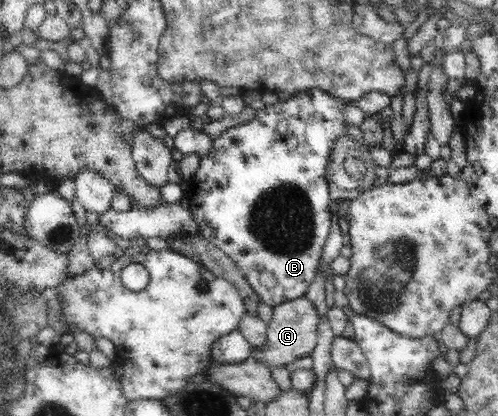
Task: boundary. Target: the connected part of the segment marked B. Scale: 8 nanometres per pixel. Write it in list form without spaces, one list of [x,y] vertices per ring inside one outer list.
[[[307,89],[303,92],[293,94],[287,100],[279,100],[273,105],[267,104],[264,108],[258,109],[256,117],[248,123],[232,126],[225,129],[221,134],[213,139],[213,144],[206,157],[201,158],[199,168],[196,173],[191,175],[191,179],[184,184],[184,198],[190,203],[189,210],[193,219],[199,226],[199,234],[202,235],[212,246],[220,249],[231,257],[234,264],[240,269],[249,285],[260,296],[260,301],[275,307],[287,301],[292,301],[297,297],[303,296],[308,291],[310,283],[317,275],[317,267],[322,256],[323,247],[330,234],[331,221],[333,215],[330,211],[330,186],[326,179],[326,169],[330,161],[330,153],[334,147],[334,141],[342,135],[346,135],[346,129],[350,124],[344,118],[344,107],[348,107],[348,100],[338,100],[332,95],[318,89]]]

